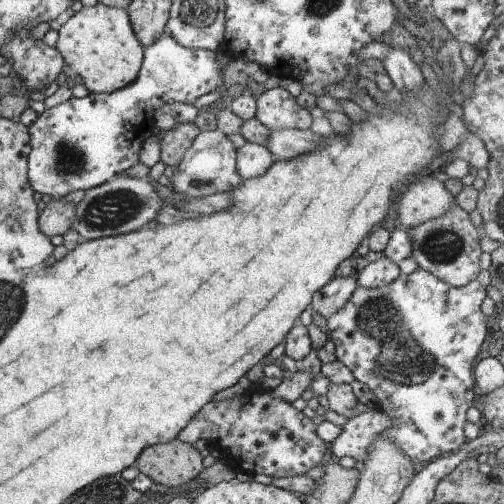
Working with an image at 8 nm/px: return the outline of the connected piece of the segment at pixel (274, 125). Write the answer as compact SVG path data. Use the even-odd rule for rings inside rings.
M283 87L265 91L256 98L256 102L257 109L255 117L271 131L281 131L284 129L310 129L313 118L310 116L309 111L302 108L297 103L297 99Z

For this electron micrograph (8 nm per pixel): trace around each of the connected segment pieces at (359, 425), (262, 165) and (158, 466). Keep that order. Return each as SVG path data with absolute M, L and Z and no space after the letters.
M370 409L348 419L341 431L329 444L332 456L344 458L352 456L355 460L365 460L370 455L369 448L377 434L391 428L396 420L377 409Z
M247 142L237 149L237 171L244 179L262 176L273 164L268 147Z
M178 437L167 443L147 446L137 458L136 466L153 482L164 486L182 486L204 469L200 452Z

